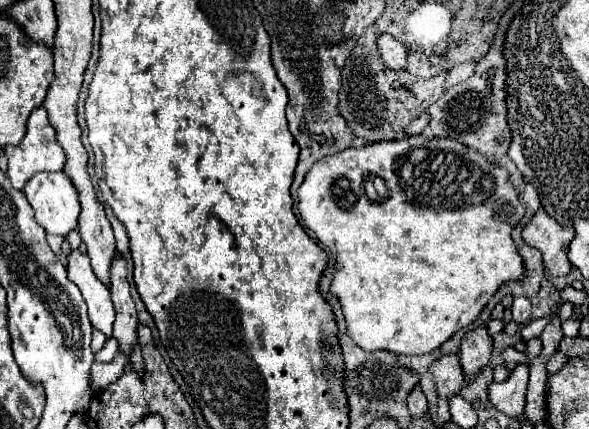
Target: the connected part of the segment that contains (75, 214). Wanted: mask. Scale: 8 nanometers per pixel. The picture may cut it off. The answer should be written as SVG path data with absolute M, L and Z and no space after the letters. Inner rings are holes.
M35 174L23 188L31 208L35 210L35 222L45 228L47 234L65 236L77 228L81 212L75 186L57 174Z

